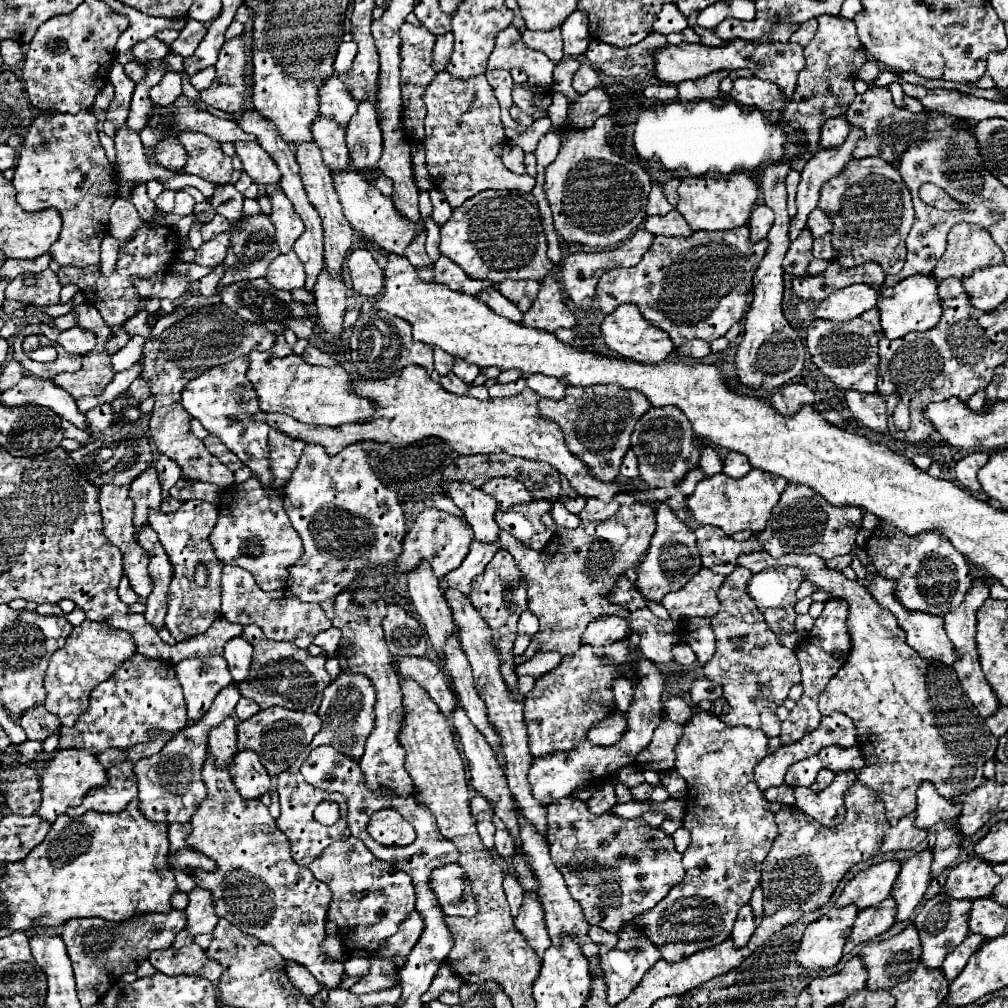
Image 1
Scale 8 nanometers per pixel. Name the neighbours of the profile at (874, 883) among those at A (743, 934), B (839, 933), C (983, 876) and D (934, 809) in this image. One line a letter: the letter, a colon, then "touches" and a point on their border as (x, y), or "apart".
A: apart
B: touches (847, 906)
C: apart
D: apart

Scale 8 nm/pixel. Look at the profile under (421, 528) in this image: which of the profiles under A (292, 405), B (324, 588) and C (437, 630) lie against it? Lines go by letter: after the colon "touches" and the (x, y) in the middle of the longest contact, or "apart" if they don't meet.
A: apart
B: touches (401, 544)
C: touches (429, 565)

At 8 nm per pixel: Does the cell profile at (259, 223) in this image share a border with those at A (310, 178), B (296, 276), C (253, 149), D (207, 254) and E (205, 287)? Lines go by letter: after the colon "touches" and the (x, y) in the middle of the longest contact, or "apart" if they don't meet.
A: apart
B: touches (269, 264)
C: apart
D: touches (227, 247)
E: touches (221, 277)

